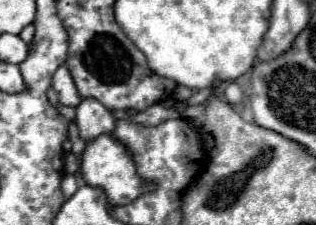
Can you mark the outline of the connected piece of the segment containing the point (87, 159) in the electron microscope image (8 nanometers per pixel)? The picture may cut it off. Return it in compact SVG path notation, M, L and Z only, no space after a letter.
M100 135L92 143L88 143L80 161L82 161L80 171L84 181L92 187L104 189L112 205L128 205L130 201L136 201L142 193L152 193L156 189L154 181L146 181L138 177L134 157L130 157L130 151L126 149L126 145L122 145L122 141L118 141L112 135Z

